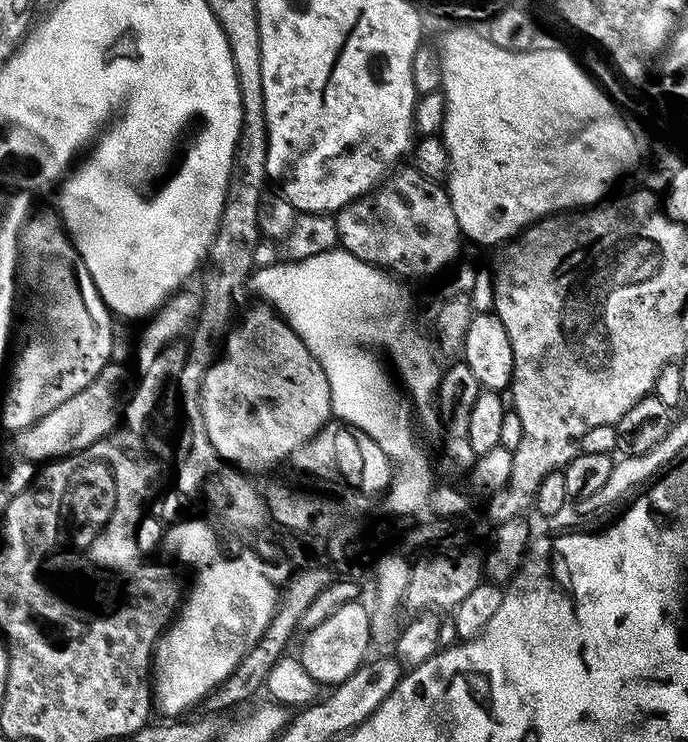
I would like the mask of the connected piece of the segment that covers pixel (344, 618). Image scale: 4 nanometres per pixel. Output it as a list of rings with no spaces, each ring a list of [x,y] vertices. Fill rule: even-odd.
[[[357,602],[342,606],[338,614],[330,614],[326,622],[322,622],[317,628],[311,629],[308,636],[300,644],[298,651],[299,660],[320,686],[335,686],[340,684],[350,674],[354,674],[365,663],[369,655],[371,641],[371,622],[369,620],[369,609],[363,603]]]

